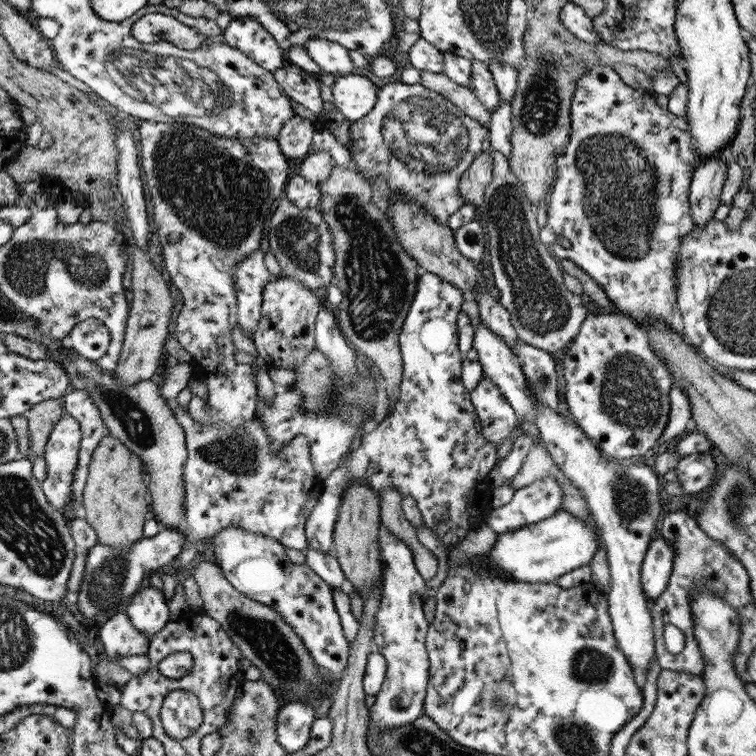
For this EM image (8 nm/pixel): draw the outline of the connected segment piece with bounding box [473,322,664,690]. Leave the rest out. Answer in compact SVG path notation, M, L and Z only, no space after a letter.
M483 322L475 330L473 348L479 354L478 361L486 378L500 389L519 419L531 425L530 429L545 445L556 466L581 490L607 552L611 576L608 604L613 633L632 667L637 685L643 690L656 652L651 605L642 588L641 566L654 534L658 533L656 524L660 524L664 515L660 497L662 480L649 461L607 461L576 421L541 403L526 383L519 356Z

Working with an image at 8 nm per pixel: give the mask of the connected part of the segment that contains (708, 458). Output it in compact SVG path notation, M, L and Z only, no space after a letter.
M710 452L692 453L680 459L674 470L687 493L694 494L711 488L717 478L718 464Z

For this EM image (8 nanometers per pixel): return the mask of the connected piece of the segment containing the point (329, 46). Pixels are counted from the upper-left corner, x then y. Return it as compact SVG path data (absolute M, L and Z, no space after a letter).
M312 39L305 44L304 48L310 58L321 66L323 74L341 76L357 71L351 56L348 55L349 50L341 44L325 39Z

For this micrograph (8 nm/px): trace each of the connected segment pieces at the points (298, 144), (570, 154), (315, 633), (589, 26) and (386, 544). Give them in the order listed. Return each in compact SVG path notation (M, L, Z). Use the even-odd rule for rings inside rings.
M295 114L283 127L277 138L282 154L287 158L305 158L312 152L315 126L308 119Z
M598 65L594 69L587 70L586 74L577 82L577 95L573 97L570 109L570 134L566 150L557 158L557 177L553 190L548 194L547 201L547 225L556 234L556 243L549 246L548 250L557 260L567 259L574 262L586 275L592 277L608 295L608 299L614 303L614 311L623 313L635 320L651 317L660 322L665 322L671 327L672 309L676 304L677 287L676 265L678 265L678 253L682 247L682 239L695 227L691 215L689 203L689 191L693 172L700 163L697 150L691 143L689 124L686 118L680 118L672 114L666 107L660 107L656 103L656 96L650 92L645 93L634 89L624 83L611 66Z
M240 527L222 529L211 538L212 556L233 587L247 597L270 605L292 625L306 645L314 662L325 671L335 685L345 671L350 654L350 641L346 638L333 599L332 588L306 563L290 561L284 547L271 536Z
M572 2L565 3L561 7L560 20L562 28L569 30L578 40L590 44L602 44L595 31L593 18L590 18L581 6Z
M391 532L379 534L378 544L381 550L382 598L376 613L374 625L374 649L387 660L387 671L376 700L369 710L369 719L382 732L388 728L398 728L412 724L420 717L429 686L429 654L425 647L425 638L429 622L423 613L425 601L430 597L426 581L417 571L412 549ZM406 692L412 700L400 700L400 694Z

